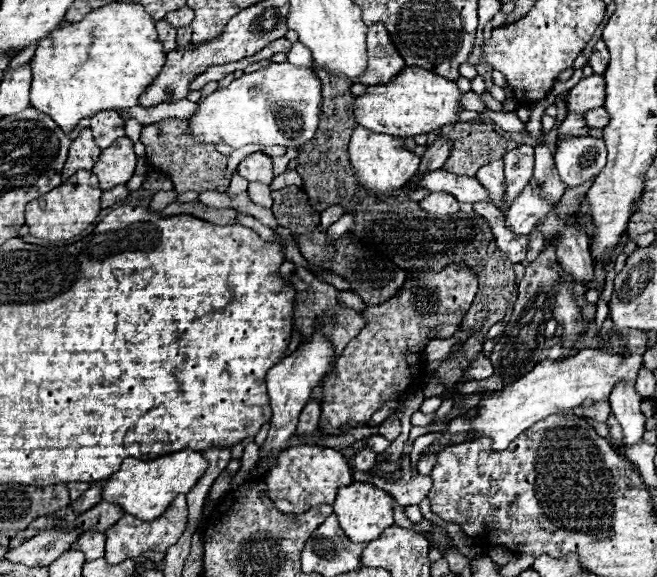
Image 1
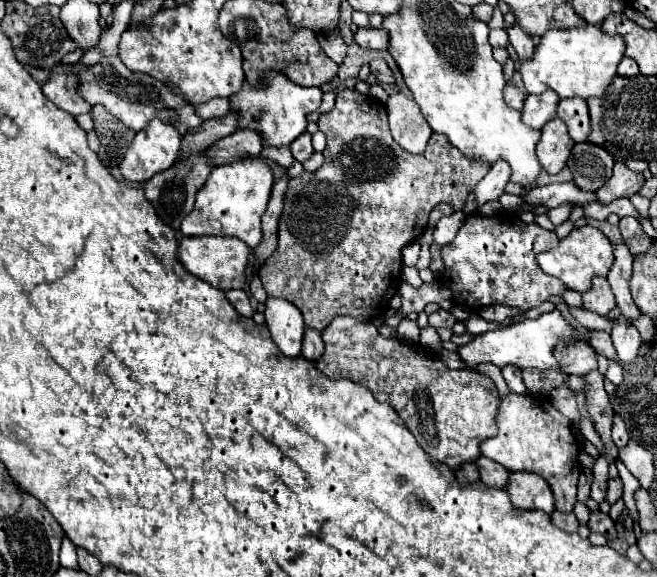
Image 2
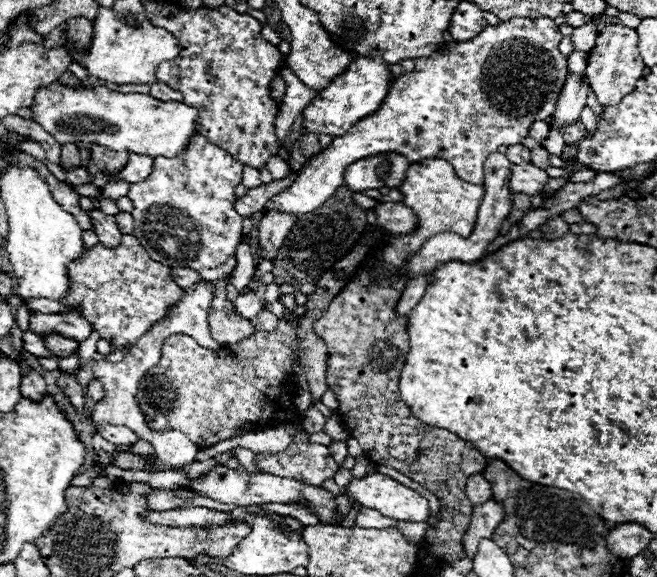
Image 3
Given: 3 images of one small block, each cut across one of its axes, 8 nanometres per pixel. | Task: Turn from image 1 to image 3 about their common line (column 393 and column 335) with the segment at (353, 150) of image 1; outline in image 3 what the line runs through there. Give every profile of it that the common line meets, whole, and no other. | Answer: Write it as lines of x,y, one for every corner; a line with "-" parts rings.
514,18
512,22
500,22
498,26
486,26
468,42
454,42
452,50
448,50
446,54
434,52
428,58
416,60
414,72
396,78
390,90
390,98
384,100
384,106
380,106
376,114
370,114
368,118
356,122
356,126
348,130
348,134
336,136
332,144
320,154
308,158
292,186
284,190
284,194
272,198
266,210
292,214
296,218
314,212
342,186
342,176
352,162
382,152
404,154
410,164
416,164
424,158
442,158
454,166
456,174
462,180
484,184
482,166
488,154
496,152
502,144
520,144
528,136
528,130
534,122
548,120
554,114
560,90
568,76
566,56
562,56
558,50
560,38
562,34
558,32
558,26
554,26
554,22
548,18

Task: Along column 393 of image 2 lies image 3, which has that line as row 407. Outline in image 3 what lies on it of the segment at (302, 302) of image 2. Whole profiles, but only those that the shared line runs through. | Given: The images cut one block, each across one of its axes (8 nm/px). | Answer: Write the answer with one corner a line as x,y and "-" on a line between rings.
294,318
294,322
290,324
286,320
280,320
274,332
256,332
250,338
232,344
230,352
226,348
220,348
218,352
206,350
192,336
186,334
168,336
162,346
160,362
152,366
148,374
144,374
136,394
148,426
158,432
180,430
188,438
192,438
198,448
210,448
222,440
238,438
242,436
242,426
300,426
302,412
294,404
296,384
292,370
294,362
300,362
302,352
302,348
298,346
298,322
300,318

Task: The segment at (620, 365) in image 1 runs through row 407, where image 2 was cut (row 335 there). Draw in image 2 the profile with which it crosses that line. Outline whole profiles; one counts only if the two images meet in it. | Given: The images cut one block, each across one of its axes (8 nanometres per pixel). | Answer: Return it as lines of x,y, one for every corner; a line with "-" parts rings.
552,310
552,312
542,314
536,320
522,320
518,324
510,324
510,326
494,330
494,332
478,334
472,342
468,342
466,346
460,346
458,354
468,366
492,362
498,368
502,368
506,364
514,364
518,368
536,368
536,370
560,369
554,358
554,348
558,344
572,342
576,332
578,332
578,328
572,326
572,322
568,322
568,318
564,318
560,314
560,310

